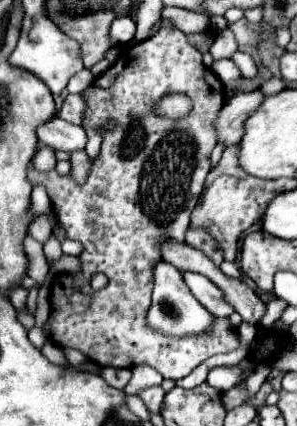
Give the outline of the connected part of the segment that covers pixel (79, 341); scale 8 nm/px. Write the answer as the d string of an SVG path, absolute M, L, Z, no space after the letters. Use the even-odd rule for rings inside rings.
M160 28L156 36L144 40L144 42L138 42L136 46L130 46L118 60L116 64L112 64L100 78L94 80L94 84L90 88L86 88L82 92L86 96L86 102L88 102L88 108L86 108L86 114L84 114L84 124L92 124L96 128L102 126L102 122L106 120L118 120L118 126L112 130L112 132L104 132L104 140L102 140L102 148L100 148L100 154L96 158L92 158L92 168L90 168L90 174L86 176L86 180L80 184L72 178L72 174L58 174L58 172L38 172L34 168L28 170L28 180L32 186L44 186L48 196L50 196L50 202L52 202L52 208L54 208L54 214L58 218L58 222L64 226L66 230L66 238L70 240L78 240L82 242L84 246L84 252L78 256L80 258L80 270L78 272L64 272L64 274L58 274L52 282L52 290L50 290L50 316L48 316L48 328L50 328L50 338L54 344L58 346L64 346L64 348L74 348L74 350L80 350L82 354L86 354L92 362L98 362L98 366L112 366L112 368L134 368L134 366L140 366L140 364L148 364L152 366L154 370L158 370L162 374L162 378L170 378L170 380L180 380L184 376L188 376L196 366L200 366L204 360L208 360L210 356L214 354L222 354L222 352L232 352L238 348L238 332L230 326L228 318L216 318L218 324L214 324L214 332L210 336L192 336L192 338L164 338L162 334L154 332L154 330L148 330L146 328L146 308L150 308L150 294L152 294L152 284L154 284L154 266L158 262L162 262L162 252L160 252L160 244L164 240L176 240L176 242L184 242L184 234L188 230L188 224L190 224L190 214L204 190L204 180L206 180L206 174L210 172L210 152L214 150L216 146L216 140L214 140L214 116L218 114L218 108L222 108L224 104L224 84L202 64L202 54L188 42L186 34L178 28ZM168 92L182 92L182 94L188 94L190 100L194 102L190 114L182 120L166 120L166 118L156 118L150 114L150 108L154 102L158 102L164 94ZM94 272L104 272L108 276L108 286L102 290L102 292L94 292L88 284L90 276Z

